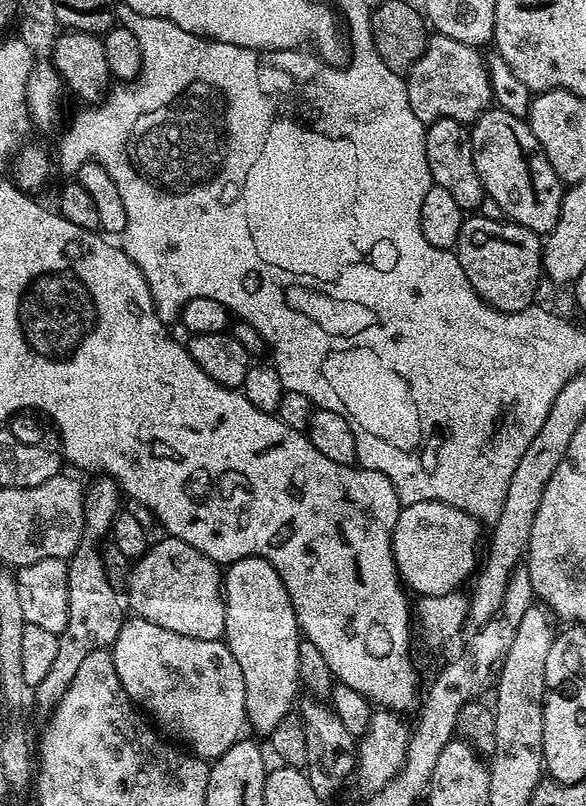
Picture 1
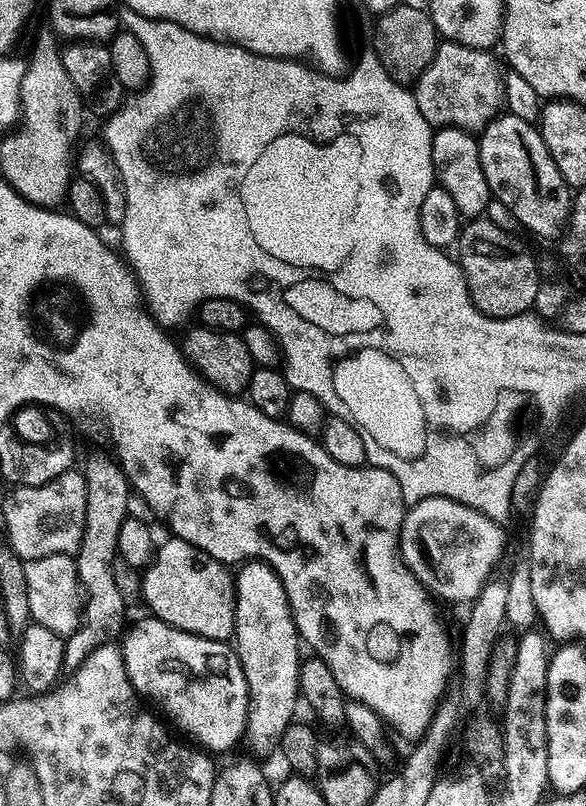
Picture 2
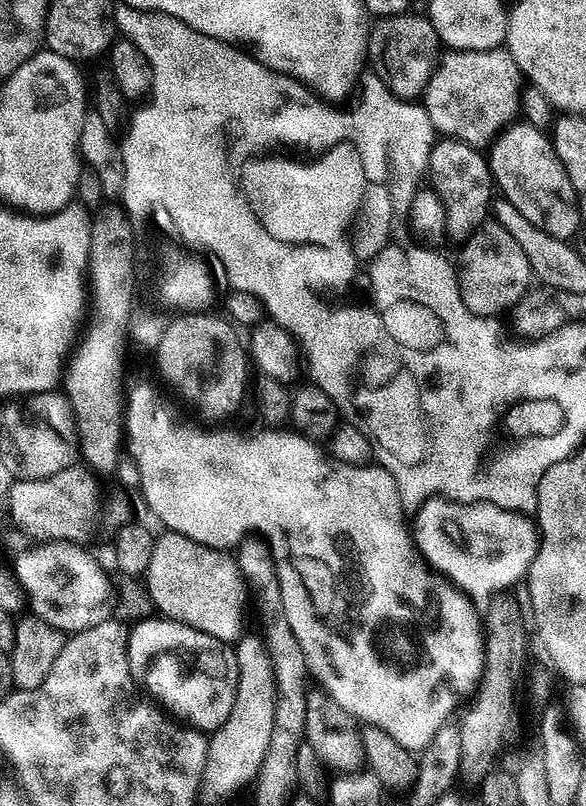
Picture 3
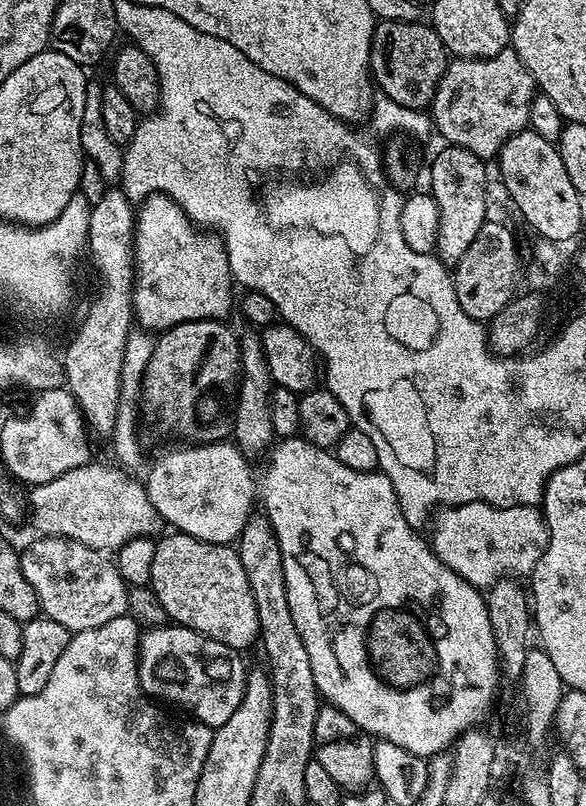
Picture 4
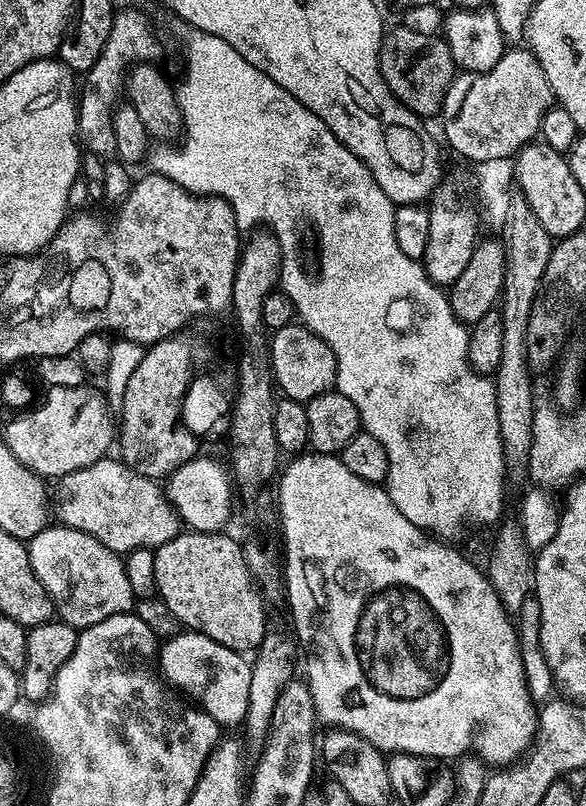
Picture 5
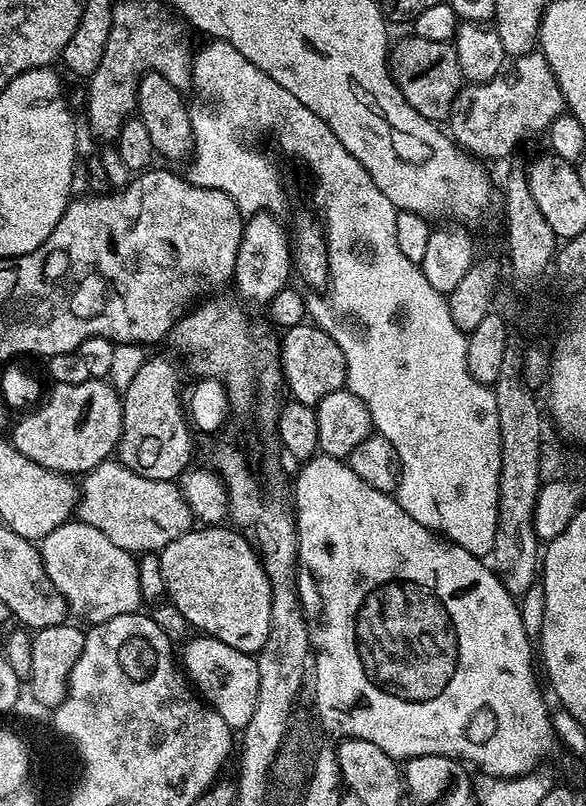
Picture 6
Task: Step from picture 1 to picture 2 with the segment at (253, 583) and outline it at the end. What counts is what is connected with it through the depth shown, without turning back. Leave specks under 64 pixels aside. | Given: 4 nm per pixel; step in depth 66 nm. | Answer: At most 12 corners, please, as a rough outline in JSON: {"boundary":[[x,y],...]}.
{"boundary":[[239,565],[234,651],[246,742],[260,758],[293,723],[296,623],[276,571]]}

